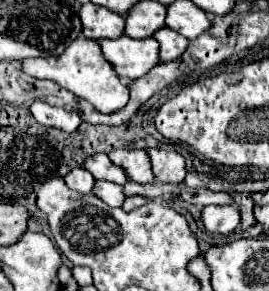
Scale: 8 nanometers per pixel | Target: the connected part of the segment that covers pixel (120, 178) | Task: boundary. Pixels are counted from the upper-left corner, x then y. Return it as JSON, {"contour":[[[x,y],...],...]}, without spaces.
{"contour":[[[93,154],[93,156],[89,156],[85,160],[83,168],[89,170],[95,180],[109,180],[109,182],[115,182],[115,184],[125,184],[127,182],[127,176],[125,176],[123,168],[117,168],[107,158],[107,154]]]}

